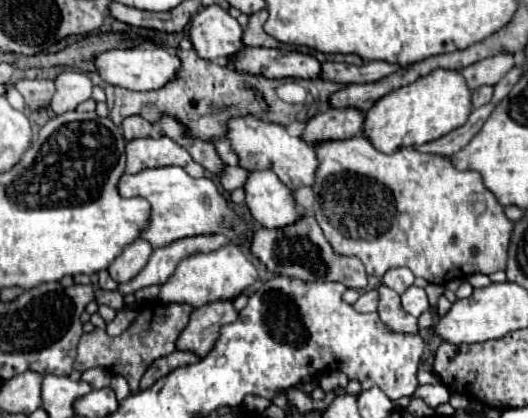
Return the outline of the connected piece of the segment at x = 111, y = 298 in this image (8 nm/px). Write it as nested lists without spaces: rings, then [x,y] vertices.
[[[94,288],[94,296],[98,304],[106,304],[114,310],[120,310],[124,306],[122,302],[122,294],[118,290],[102,290],[102,288]]]

